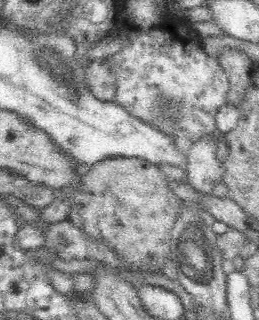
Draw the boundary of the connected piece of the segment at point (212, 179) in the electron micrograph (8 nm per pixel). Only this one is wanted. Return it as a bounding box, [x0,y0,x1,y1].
[184,133,226,196]

